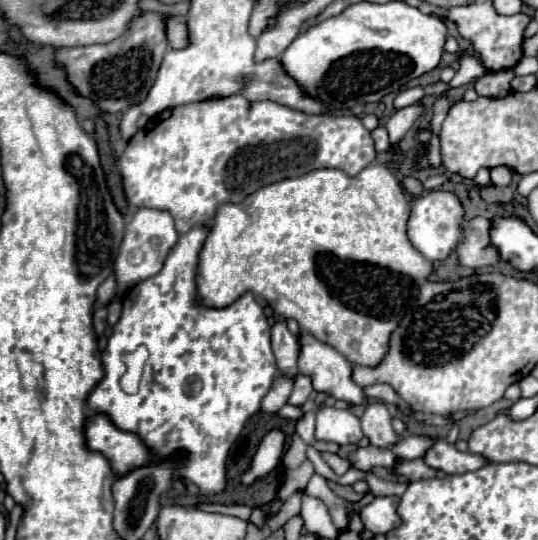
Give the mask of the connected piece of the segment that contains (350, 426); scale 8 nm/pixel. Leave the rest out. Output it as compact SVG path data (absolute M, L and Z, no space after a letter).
M321 407L317 411L315 439L331 441L339 445L353 445L363 437L359 419L347 409Z

